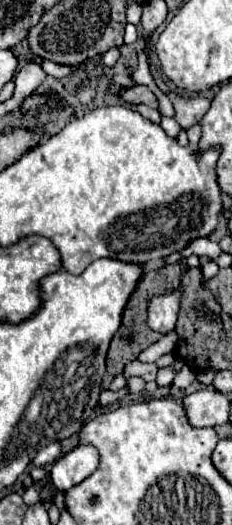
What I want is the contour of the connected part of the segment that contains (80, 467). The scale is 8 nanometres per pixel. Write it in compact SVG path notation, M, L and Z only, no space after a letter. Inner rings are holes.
M78 444L74 450L58 458L50 468L50 478L62 482L62 492L80 484L88 478L100 464L100 454L90 444Z

